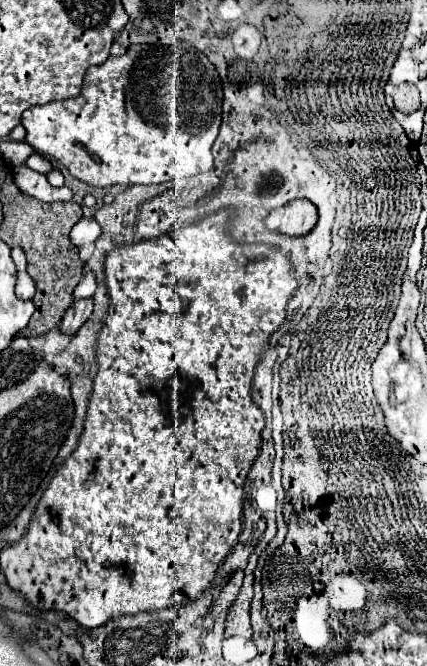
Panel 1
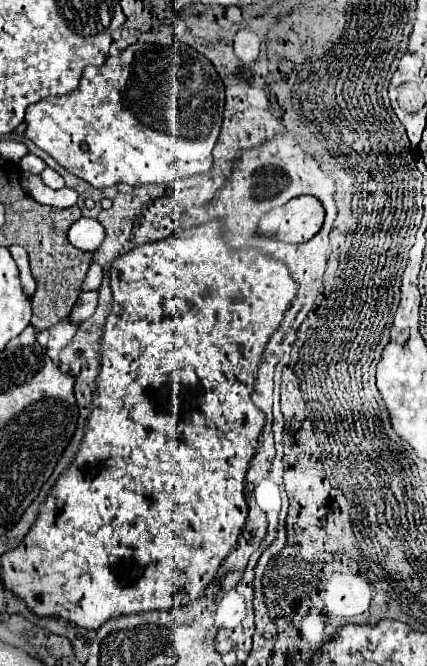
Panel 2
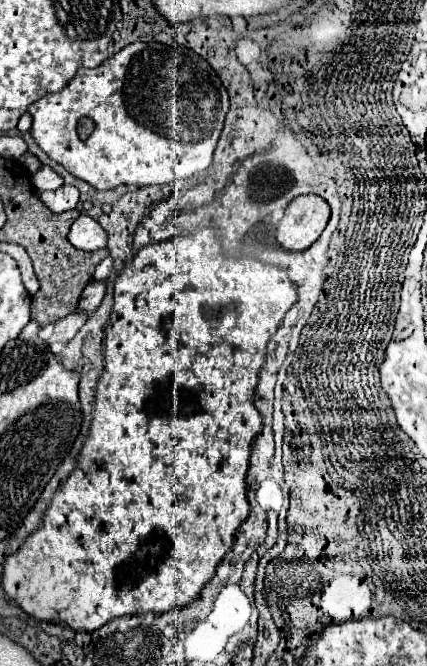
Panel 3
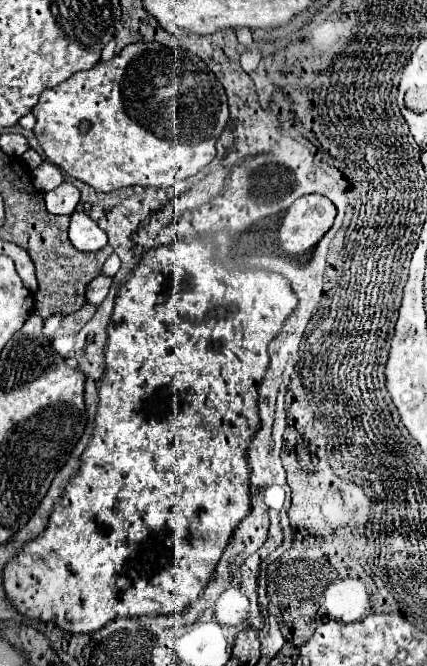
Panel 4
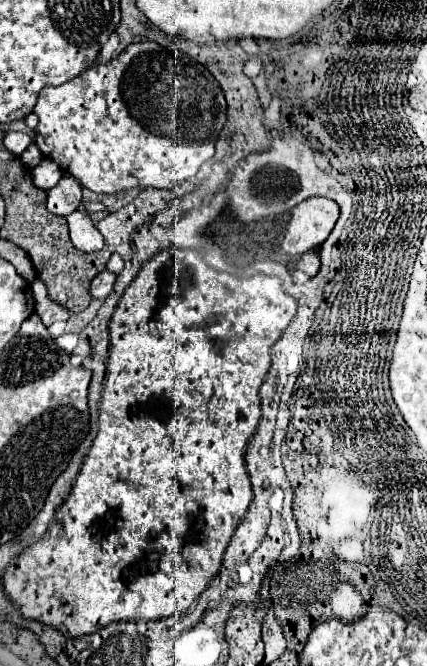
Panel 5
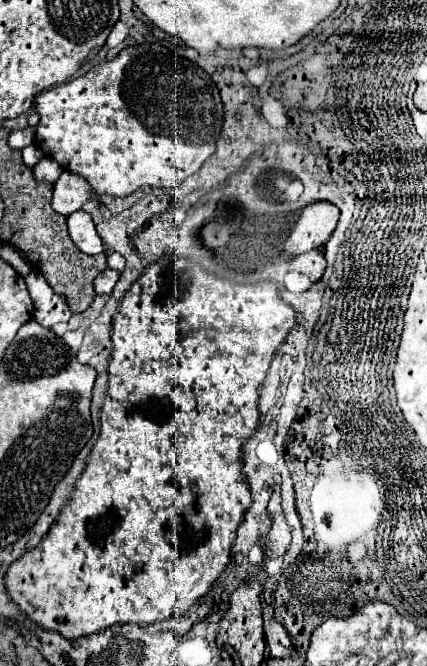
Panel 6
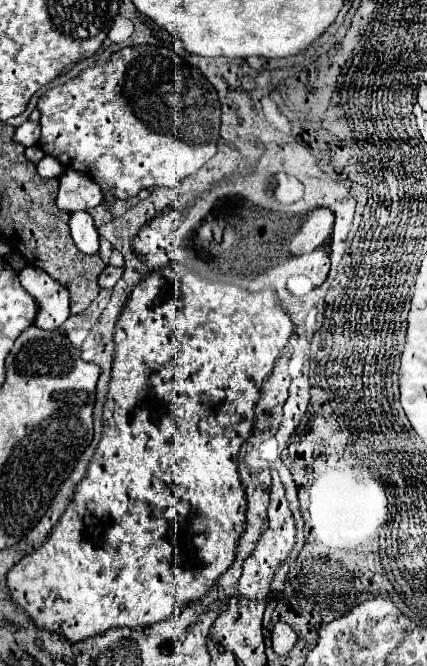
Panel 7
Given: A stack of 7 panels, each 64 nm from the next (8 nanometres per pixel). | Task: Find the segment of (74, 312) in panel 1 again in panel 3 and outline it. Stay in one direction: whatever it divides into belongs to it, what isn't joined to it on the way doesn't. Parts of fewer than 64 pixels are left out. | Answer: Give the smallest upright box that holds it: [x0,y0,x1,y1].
[78,280,106,312]

